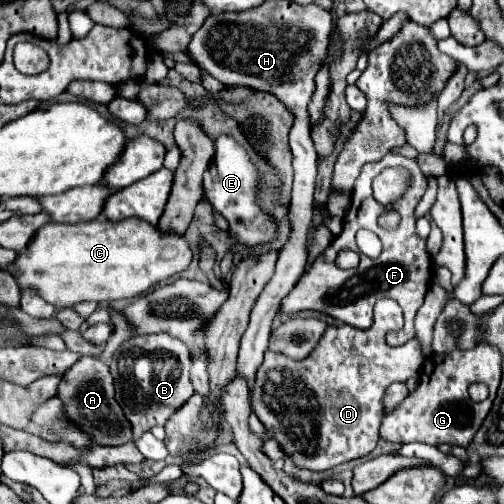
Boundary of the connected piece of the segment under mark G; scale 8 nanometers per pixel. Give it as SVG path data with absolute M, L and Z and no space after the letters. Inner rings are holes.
M480 338L478 346L472 350L454 350L450 354L432 354L426 358L420 374L420 386L414 394L410 394L390 416L382 420L380 438L388 442L422 442L430 446L452 444L468 448L472 438L476 436L482 420L490 412L492 400L496 396L496 388L500 384L500 352L484 344ZM482 382L490 388L488 400L476 404L468 396L468 386Z

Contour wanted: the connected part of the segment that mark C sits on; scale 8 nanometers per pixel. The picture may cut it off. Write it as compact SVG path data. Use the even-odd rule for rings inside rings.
M92 220L84 224L56 224L48 222L42 226L32 240L28 242L26 250L18 254L15 264L20 274L14 276L20 290L34 290L40 298L50 302L56 310L72 308L78 302L114 302L122 298L134 298L144 294L154 284L166 280L168 276L182 272L188 268L192 260L192 252L184 236L178 234L160 234L158 228L150 226L144 220Z

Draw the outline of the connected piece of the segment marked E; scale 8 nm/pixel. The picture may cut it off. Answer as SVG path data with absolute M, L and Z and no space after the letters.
M220 136L216 140L216 154L212 160L210 174L204 174L204 192L216 212L220 212L228 220L228 232L236 242L256 246L262 242L270 242L276 236L274 220L264 214L256 204L256 170L244 152L244 148L230 136Z

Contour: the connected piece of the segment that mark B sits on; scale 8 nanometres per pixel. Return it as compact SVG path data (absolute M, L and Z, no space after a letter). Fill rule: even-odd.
M166 332L136 336L126 340L110 360L110 374L116 384L116 402L122 406L124 416L132 424L134 440L140 440L144 432L154 426L164 426L172 412L180 410L188 396L194 394L190 382L192 350L182 340L168 336Z

